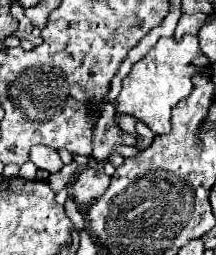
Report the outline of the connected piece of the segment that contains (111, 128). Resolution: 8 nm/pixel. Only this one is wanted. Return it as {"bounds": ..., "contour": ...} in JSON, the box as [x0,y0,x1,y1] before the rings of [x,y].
{"bounds":[92,104,136,162],"contour":[[[104,104],[100,118],[96,122],[94,130],[94,150],[92,150],[92,160],[96,162],[108,162],[108,156],[114,154],[114,146],[120,144],[130,144],[136,142],[130,134],[120,130],[114,122],[114,106]]]}

